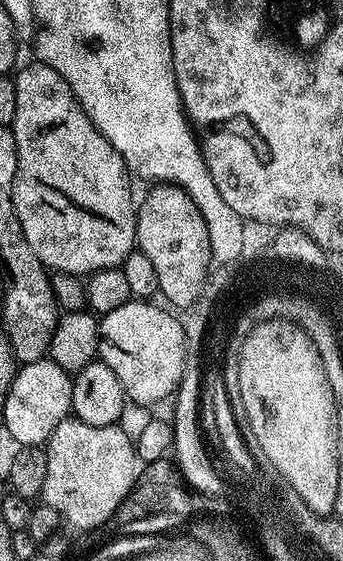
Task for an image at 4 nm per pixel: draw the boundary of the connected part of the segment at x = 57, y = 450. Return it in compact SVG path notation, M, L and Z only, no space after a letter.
M69 418L63 420L54 430L54 434L50 434L50 438L46 441L46 482L44 483L44 491L42 493L43 503L48 504L54 510L58 510L61 521L65 525L73 524L76 528L96 528L104 526L112 516L115 516L119 510L119 504L127 498L132 492L131 482L132 476L136 476L136 471L142 467L140 456L136 452L136 445L131 435L127 436L123 432L123 427L111 424L110 426L86 426L86 422Z

